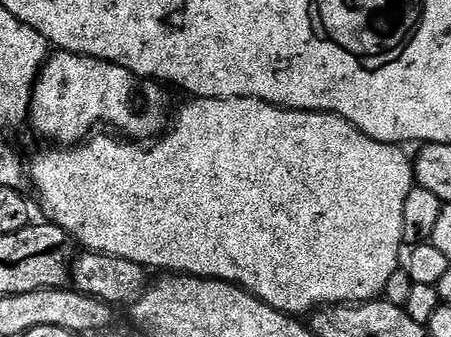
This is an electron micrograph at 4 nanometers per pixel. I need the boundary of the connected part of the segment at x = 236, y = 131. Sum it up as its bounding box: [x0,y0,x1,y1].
[30,98,414,316]

